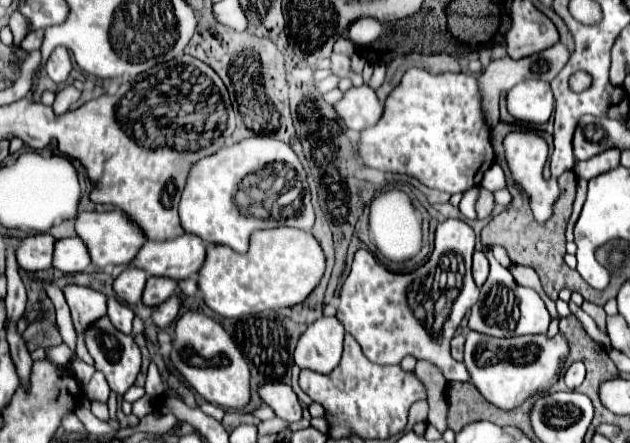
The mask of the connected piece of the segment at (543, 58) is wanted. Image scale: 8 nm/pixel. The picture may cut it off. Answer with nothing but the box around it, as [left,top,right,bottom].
[478,42,570,126]

